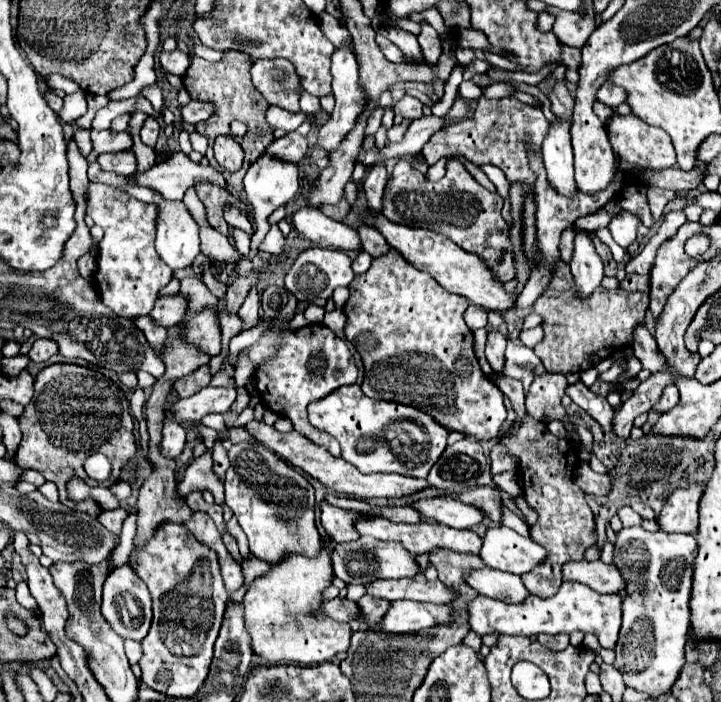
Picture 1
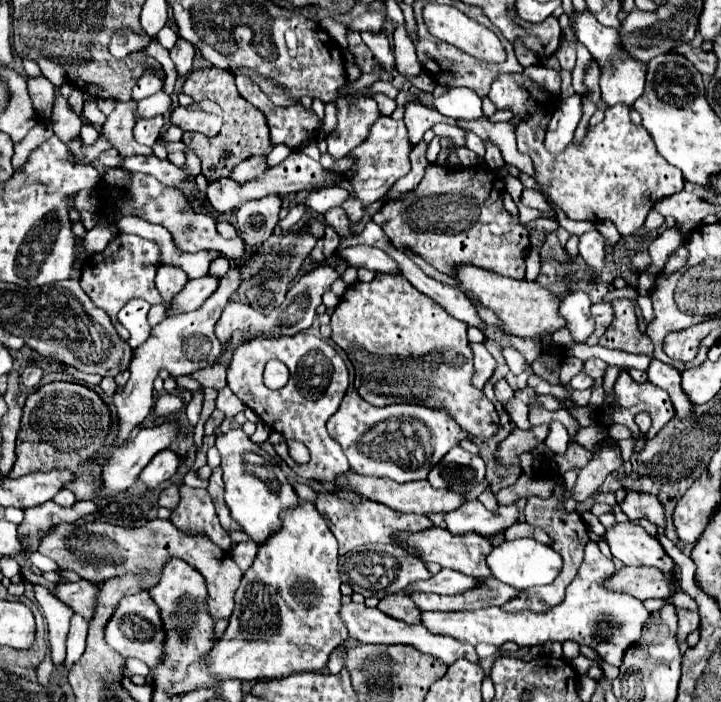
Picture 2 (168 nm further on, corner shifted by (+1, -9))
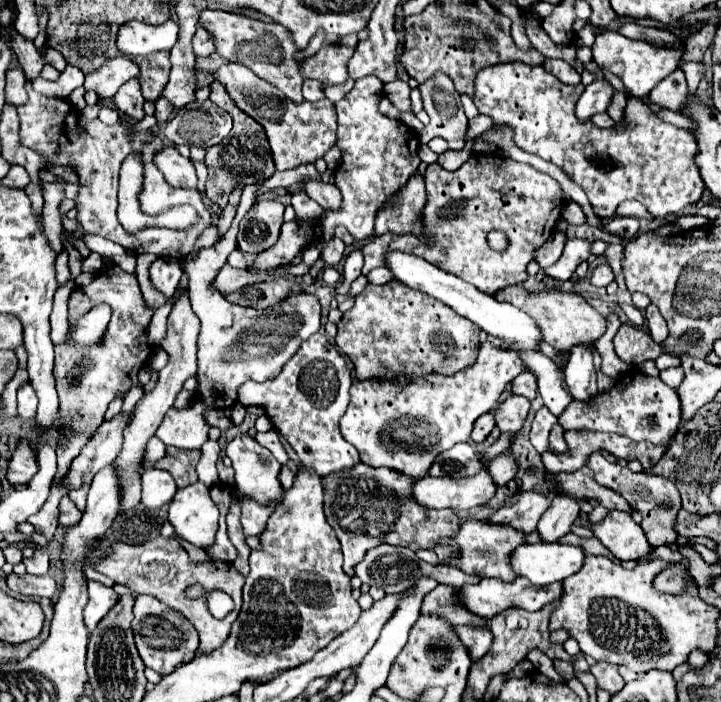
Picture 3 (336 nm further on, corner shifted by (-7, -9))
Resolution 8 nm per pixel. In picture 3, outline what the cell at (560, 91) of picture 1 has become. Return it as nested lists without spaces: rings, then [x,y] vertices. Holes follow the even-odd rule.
[[[546,60],[544,68],[550,74],[554,74],[560,82],[566,82],[566,84],[578,84],[580,82],[580,74],[570,64],[566,64],[564,60]]]

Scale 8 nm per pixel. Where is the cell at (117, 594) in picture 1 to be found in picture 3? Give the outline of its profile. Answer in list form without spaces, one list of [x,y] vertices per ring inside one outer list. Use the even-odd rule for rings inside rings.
[[[140,594],[134,604],[134,638],[136,638],[136,648],[140,652],[140,658],[148,668],[158,672],[160,676],[170,674],[176,666],[190,662],[196,656],[198,650],[198,632],[196,628],[182,616],[182,612],[176,612],[162,604],[160,600],[152,596]]]

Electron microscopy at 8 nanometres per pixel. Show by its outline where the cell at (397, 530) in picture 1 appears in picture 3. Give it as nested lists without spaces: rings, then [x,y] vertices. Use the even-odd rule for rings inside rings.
[[[466,520],[460,526],[456,540],[462,544],[462,560],[454,560],[452,566],[462,568],[464,572],[480,572],[482,578],[496,576],[506,582],[514,582],[518,578],[510,566],[510,556],[520,544],[526,544],[526,532],[504,524],[490,524],[486,520]]]

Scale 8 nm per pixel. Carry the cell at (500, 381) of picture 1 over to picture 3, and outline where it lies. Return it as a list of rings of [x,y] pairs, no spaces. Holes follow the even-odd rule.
[[[556,424],[556,426],[552,428],[550,444],[552,444],[552,448],[554,448],[556,452],[568,452],[568,444],[566,444],[566,440],[564,440],[564,430],[562,430],[560,424]]]

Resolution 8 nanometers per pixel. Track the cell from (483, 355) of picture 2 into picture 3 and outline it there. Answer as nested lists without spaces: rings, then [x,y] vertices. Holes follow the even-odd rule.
[[[484,342],[480,344],[476,362],[452,376],[426,374],[414,378],[406,374],[404,386],[394,378],[374,378],[364,382],[356,378],[350,388],[348,410],[340,418],[342,436],[356,446],[364,464],[374,468],[386,466],[422,478],[428,474],[438,452],[470,440],[476,418],[494,410],[502,390],[522,372],[528,372],[528,368],[516,350]]]

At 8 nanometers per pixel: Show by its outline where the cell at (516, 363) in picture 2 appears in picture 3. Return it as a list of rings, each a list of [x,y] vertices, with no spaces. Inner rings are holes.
[[[524,352],[518,354],[522,356],[522,360],[526,360],[526,366],[538,374],[538,392],[544,400],[544,406],[554,416],[560,416],[564,408],[572,402],[572,396],[564,388],[562,372],[556,368],[556,364],[550,358],[546,358],[540,352],[536,352],[534,356],[526,356]]]

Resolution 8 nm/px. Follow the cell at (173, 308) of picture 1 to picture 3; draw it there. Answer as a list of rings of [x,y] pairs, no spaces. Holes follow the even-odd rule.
[[[224,266],[214,280],[214,288],[220,294],[232,294],[246,286],[254,286],[258,282],[262,282],[262,278],[258,274],[254,274],[252,270],[238,270],[232,266]]]

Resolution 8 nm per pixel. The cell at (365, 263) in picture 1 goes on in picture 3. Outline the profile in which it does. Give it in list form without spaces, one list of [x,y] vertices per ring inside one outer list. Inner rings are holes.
[[[382,266],[382,268],[370,270],[370,274],[368,274],[366,278],[368,278],[368,282],[372,282],[372,284],[386,284],[386,282],[394,280],[394,274],[392,274],[386,266]]]

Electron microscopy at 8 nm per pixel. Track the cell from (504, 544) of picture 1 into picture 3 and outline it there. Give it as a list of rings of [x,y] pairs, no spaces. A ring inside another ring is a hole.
[[[522,544],[512,556],[512,568],[532,584],[562,582],[584,566],[584,548],[578,544]]]

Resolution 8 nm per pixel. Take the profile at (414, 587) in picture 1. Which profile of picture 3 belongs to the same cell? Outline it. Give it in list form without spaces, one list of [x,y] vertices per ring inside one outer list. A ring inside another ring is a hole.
[[[522,576],[522,578],[516,578],[514,582],[504,582],[504,580],[500,580],[500,578],[482,578],[480,584],[462,588],[460,594],[458,594],[458,600],[460,600],[468,610],[472,610],[474,614],[484,616],[484,618],[494,618],[498,612],[502,612],[502,610],[506,610],[506,608],[540,610],[540,608],[544,608],[546,604],[558,600],[562,594],[564,594],[562,584],[536,586],[536,584],[530,584],[530,580],[526,580],[524,576]]]

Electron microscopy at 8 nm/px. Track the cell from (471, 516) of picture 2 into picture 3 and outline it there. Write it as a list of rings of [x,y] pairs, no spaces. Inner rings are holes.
[[[530,490],[530,492],[516,492],[506,506],[496,510],[490,516],[492,524],[510,524],[512,528],[520,528],[522,532],[534,532],[538,520],[552,504],[550,496]]]

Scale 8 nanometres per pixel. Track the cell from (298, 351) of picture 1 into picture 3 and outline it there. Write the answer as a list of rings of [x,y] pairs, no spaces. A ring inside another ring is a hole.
[[[320,332],[312,334],[282,368],[282,372],[268,382],[246,382],[242,384],[240,402],[244,406],[262,404],[266,406],[266,416],[280,434],[290,442],[290,446],[300,456],[304,466],[314,468],[320,476],[338,472],[342,468],[352,468],[360,462],[358,450],[348,444],[338,428],[338,420],[348,408],[348,390],[352,384],[350,370],[344,356],[334,348],[334,344]]]

